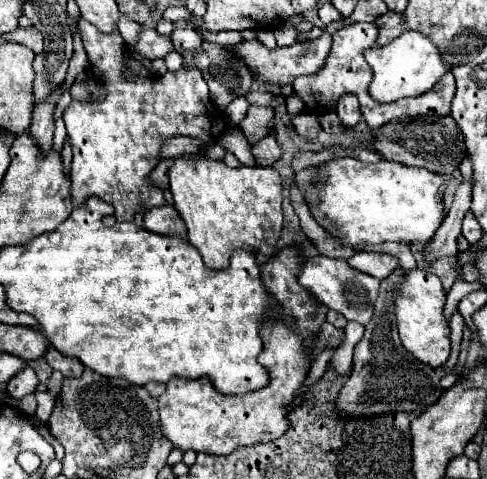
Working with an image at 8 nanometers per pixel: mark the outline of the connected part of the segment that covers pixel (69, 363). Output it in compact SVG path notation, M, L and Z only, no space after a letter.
M53 346L47 348L45 360L53 370L59 370L63 376L81 376L83 374L83 364L77 358L67 358L61 356Z

